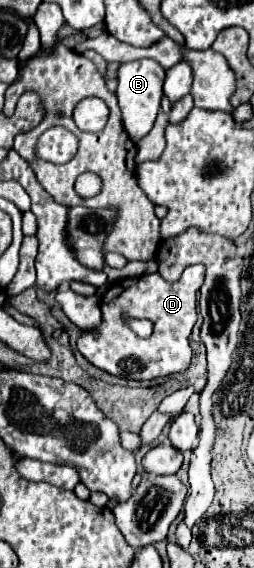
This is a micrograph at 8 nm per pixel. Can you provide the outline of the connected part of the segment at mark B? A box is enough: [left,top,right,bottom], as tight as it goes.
[116,58,164,142]

